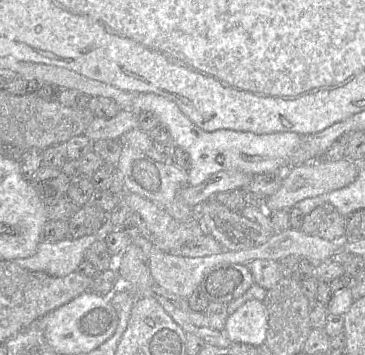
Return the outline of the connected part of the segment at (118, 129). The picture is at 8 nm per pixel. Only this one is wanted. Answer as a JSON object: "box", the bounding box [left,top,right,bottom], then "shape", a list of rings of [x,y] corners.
{"box":[84,109,138,141],"shape":[[[122,109],[112,118],[95,118],[84,135],[91,141],[120,139],[126,132],[138,128],[138,114],[133,109]]]}

